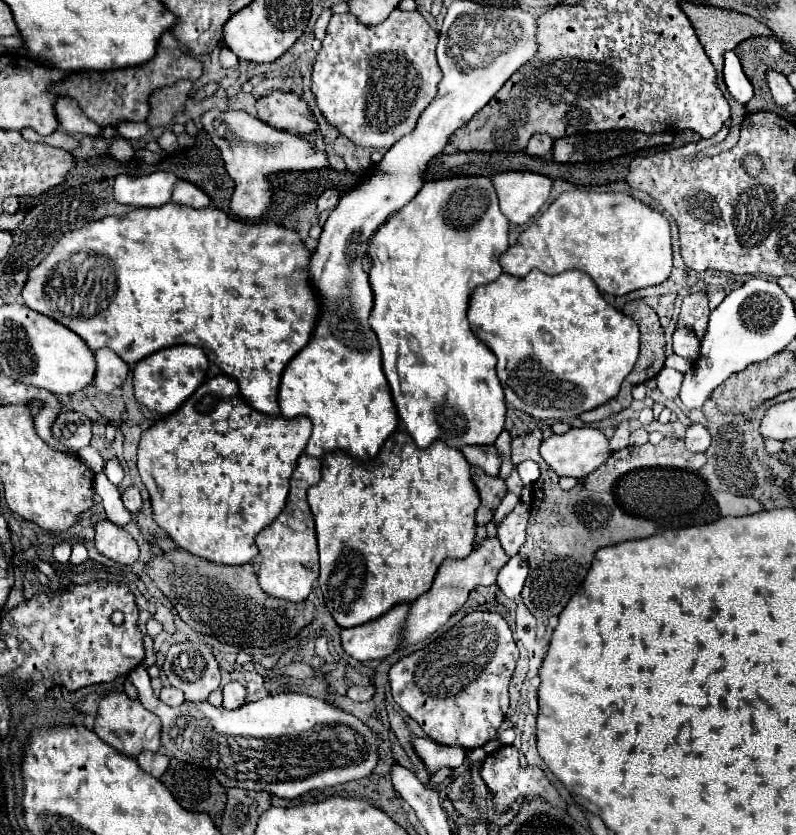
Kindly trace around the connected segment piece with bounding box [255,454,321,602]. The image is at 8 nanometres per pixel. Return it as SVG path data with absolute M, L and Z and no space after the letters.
M301 454L297 462L297 470L291 476L291 490L287 496L287 504L283 512L257 536L257 546L261 554L259 566L259 584L261 588L275 598L283 598L289 602L307 600L313 590L313 582L319 576L319 560L317 560L317 540L315 540L315 522L305 498L309 486L317 484L321 478L321 462L319 458Z

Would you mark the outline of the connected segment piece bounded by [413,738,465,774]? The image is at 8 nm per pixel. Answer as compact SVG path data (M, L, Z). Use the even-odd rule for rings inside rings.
M413 738L413 746L415 746L417 754L423 758L429 774L435 774L443 766L447 766L447 768L461 766L463 758L465 758L465 752L461 748L439 746L429 738Z

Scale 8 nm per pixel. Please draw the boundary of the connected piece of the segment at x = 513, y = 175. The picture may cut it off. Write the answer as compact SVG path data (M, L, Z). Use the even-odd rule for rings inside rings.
M501 172L495 174L493 186L501 212L511 224L527 224L545 204L551 192L551 180L533 172Z

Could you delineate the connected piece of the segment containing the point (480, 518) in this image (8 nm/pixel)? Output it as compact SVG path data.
M473 466L471 474L473 474L473 482L475 482L479 496L481 496L481 504L477 508L475 520L477 520L477 524L487 524L493 518L493 514L495 514L501 498L505 496L507 488L499 476L489 476L481 468Z

